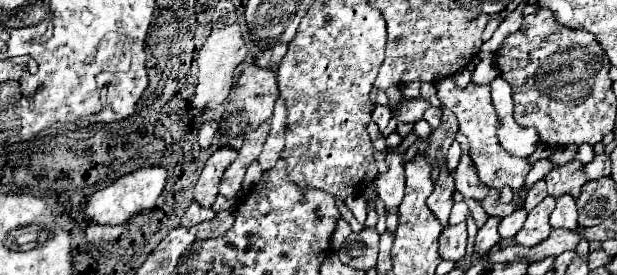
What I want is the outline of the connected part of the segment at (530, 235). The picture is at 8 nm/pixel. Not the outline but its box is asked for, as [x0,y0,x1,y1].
[515,198,555,248]

